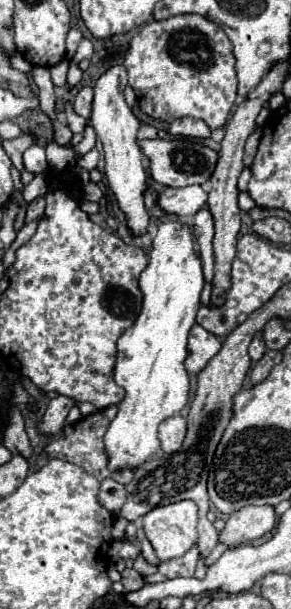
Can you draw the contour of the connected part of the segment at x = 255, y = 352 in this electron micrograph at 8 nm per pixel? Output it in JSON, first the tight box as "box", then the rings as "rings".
{"box":[249,332,265,362],"rings":[[[259,332],[259,334],[253,338],[251,346],[249,346],[249,356],[251,356],[251,360],[253,360],[253,362],[257,362],[257,360],[261,360],[261,358],[263,358],[263,354],[265,354],[265,342],[263,342],[261,332]]]}

